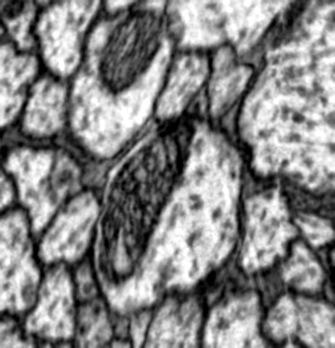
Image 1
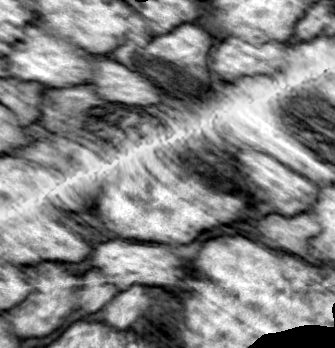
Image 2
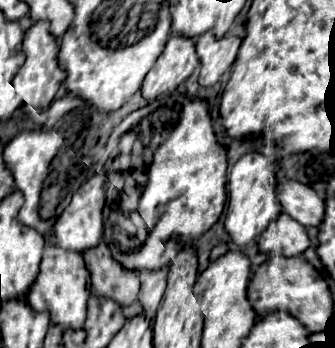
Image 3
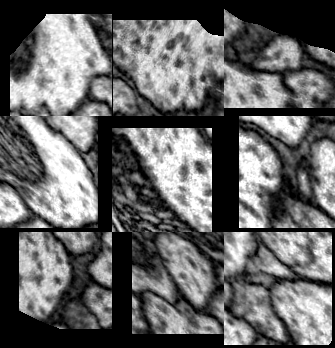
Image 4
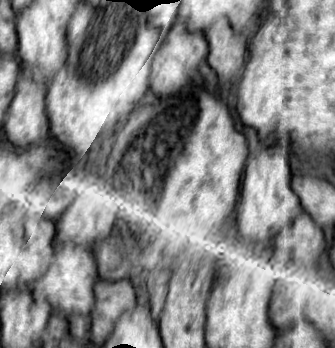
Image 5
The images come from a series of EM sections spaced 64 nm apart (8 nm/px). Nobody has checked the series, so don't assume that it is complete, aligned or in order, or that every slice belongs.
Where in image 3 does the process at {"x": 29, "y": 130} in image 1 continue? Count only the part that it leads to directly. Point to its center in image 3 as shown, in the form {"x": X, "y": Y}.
{"x": 41, "y": 79}

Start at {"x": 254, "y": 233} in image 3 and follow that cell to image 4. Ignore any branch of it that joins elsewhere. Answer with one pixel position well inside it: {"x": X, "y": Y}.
{"x": 260, "y": 99}

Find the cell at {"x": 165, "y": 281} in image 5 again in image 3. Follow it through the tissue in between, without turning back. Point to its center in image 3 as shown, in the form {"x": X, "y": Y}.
{"x": 154, "y": 284}

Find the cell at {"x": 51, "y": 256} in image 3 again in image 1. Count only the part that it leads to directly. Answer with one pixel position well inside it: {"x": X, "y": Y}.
{"x": 55, "y": 319}

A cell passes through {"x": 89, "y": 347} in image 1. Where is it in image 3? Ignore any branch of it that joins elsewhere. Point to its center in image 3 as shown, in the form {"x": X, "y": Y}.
{"x": 105, "y": 318}

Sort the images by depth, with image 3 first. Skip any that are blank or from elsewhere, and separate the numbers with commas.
3, 2, 5, 4, 1

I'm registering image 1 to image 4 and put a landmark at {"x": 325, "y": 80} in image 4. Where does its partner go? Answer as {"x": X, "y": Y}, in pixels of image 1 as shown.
{"x": 316, "y": 272}

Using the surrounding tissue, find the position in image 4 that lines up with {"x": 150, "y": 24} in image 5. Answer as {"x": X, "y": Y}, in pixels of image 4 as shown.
{"x": 28, "y": 112}

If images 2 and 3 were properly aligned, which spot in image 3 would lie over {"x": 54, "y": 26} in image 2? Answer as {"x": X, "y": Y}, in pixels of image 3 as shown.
{"x": 28, "y": 288}

